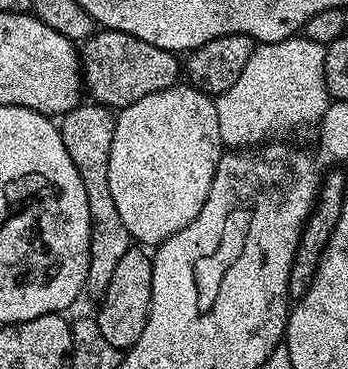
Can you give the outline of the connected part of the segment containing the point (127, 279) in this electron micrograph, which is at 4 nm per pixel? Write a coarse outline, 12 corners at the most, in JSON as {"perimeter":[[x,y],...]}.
{"perimeter":[[144,247],[119,258],[99,330],[111,346],[139,342],[151,310],[153,261]]}

